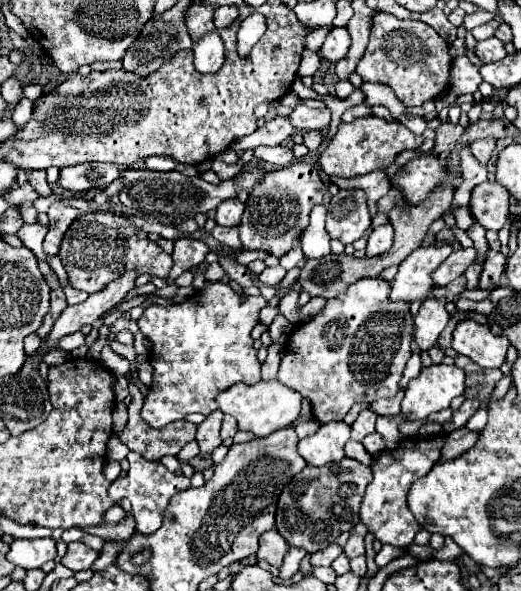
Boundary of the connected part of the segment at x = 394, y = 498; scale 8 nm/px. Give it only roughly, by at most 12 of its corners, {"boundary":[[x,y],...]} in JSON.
{"boundary":[[414,437],[372,465],[360,519],[378,541],[408,547],[420,531],[412,483],[444,437]]}

